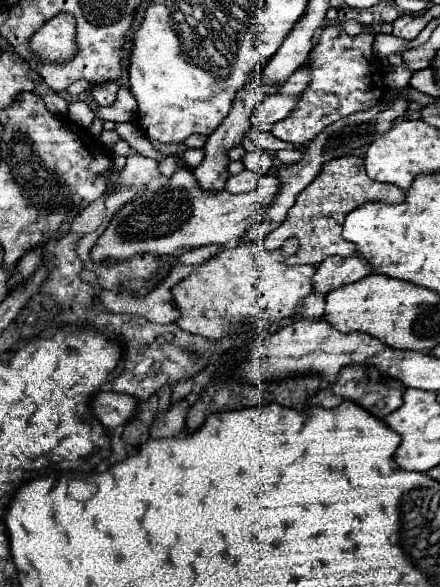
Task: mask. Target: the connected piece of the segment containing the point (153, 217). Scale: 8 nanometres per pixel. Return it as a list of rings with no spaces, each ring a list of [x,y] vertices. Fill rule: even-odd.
[[[180,155],[177,157],[180,160],[179,169],[168,179],[166,187],[162,187],[160,191],[144,191],[138,199],[126,203],[120,211],[114,213],[110,225],[106,227],[106,231],[100,235],[98,243],[90,251],[90,259],[96,265],[110,263],[110,261],[118,263],[118,261],[132,259],[136,255],[148,255],[148,253],[156,255],[156,257],[176,257],[184,249],[190,251],[190,249],[198,249],[204,245],[230,245],[230,243],[242,239],[246,229],[250,229],[254,223],[258,223],[262,219],[262,209],[278,193],[278,179],[274,179],[272,175],[264,175],[256,189],[242,193],[242,195],[232,195],[226,191],[216,191],[216,193],[204,191],[204,189],[200,189],[194,173],[185,168],[182,157]]]

